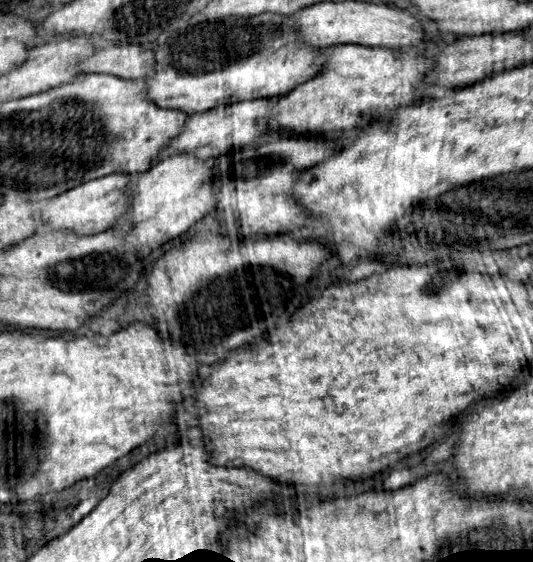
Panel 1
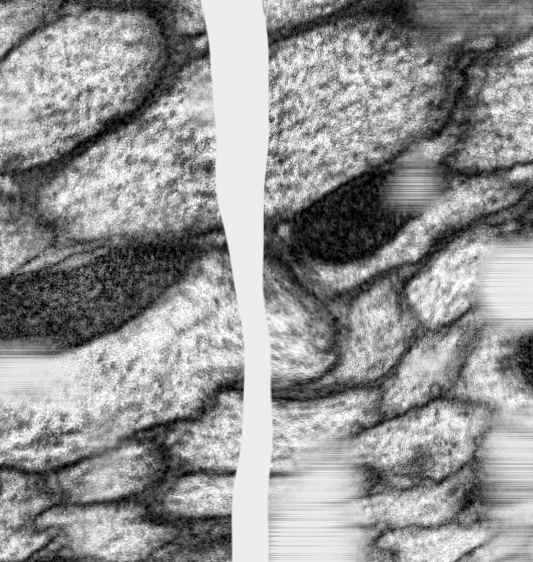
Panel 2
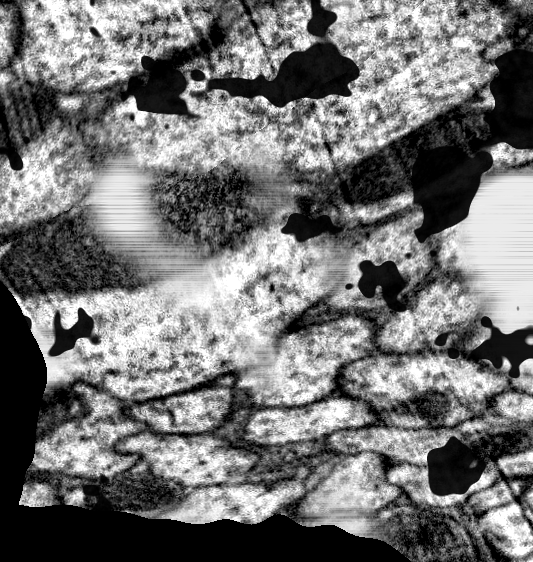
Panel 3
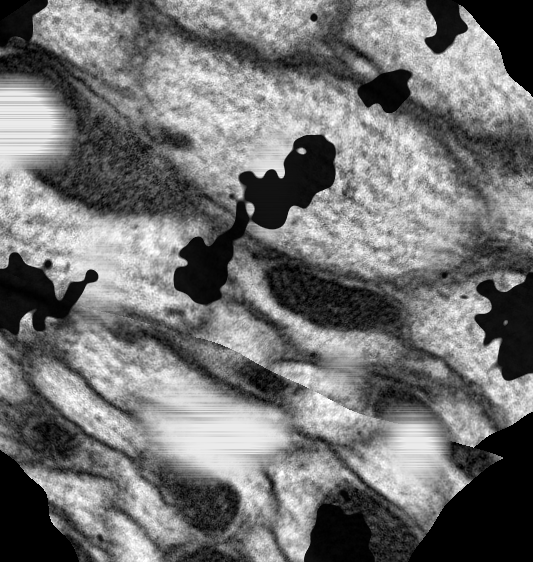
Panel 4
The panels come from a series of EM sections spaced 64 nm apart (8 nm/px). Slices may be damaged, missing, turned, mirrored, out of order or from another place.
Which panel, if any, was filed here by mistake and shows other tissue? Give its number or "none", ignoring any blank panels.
none

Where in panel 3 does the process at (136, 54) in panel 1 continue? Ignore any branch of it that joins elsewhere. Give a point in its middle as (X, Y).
(519, 406)

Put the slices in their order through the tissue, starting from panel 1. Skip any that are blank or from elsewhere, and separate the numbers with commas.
1, 4, 3, 2

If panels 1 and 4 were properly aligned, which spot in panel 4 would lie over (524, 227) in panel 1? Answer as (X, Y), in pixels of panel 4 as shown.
(68, 96)

